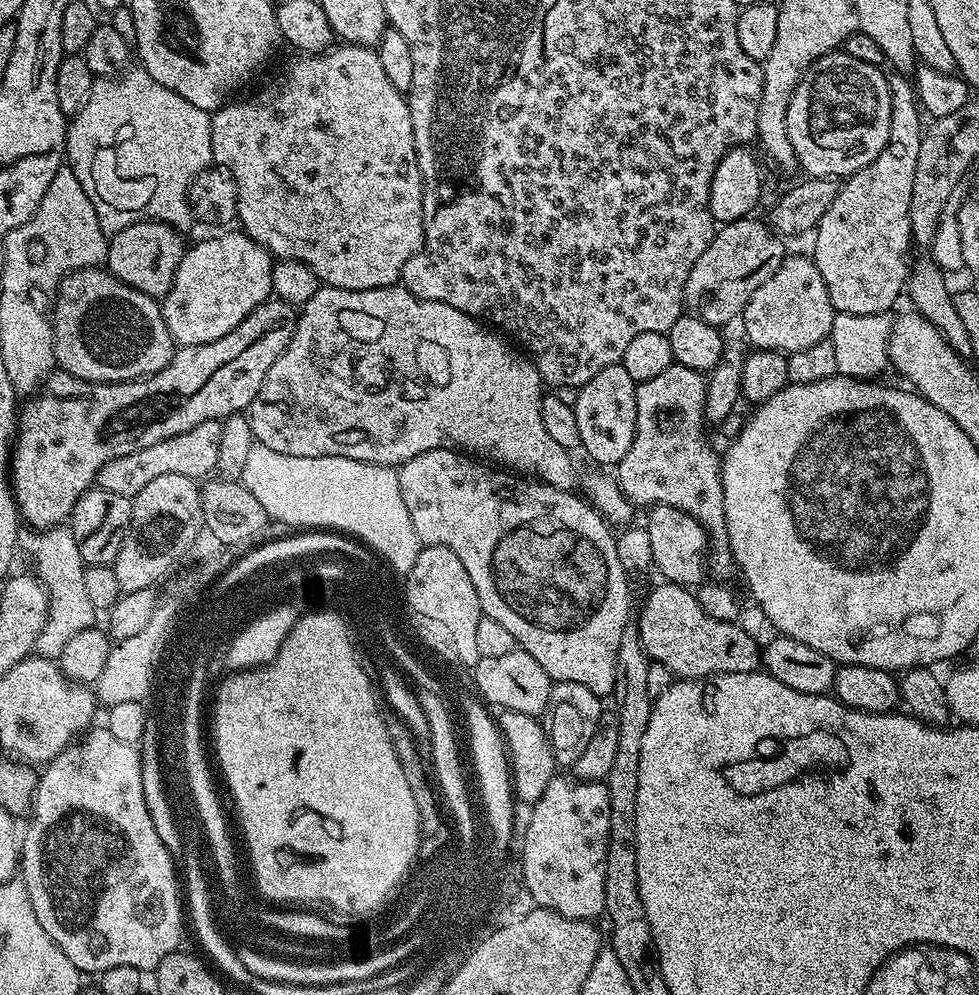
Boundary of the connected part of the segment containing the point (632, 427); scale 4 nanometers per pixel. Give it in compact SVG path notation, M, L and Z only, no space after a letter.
M623 363L606 366L606 370L598 370L590 382L579 388L578 402L576 403L576 417L578 418L578 434L580 435L580 448L588 451L592 460L597 460L597 465L615 466L620 459L630 450L636 433L636 385L638 381L626 374Z

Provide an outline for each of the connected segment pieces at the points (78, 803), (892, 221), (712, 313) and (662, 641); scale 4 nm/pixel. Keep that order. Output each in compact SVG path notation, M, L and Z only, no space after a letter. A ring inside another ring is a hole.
M106 726L95 728L60 751L37 779L28 829L22 832L18 868L42 930L80 973L99 974L110 966L154 970L166 954L181 947L184 924L186 928L182 888L176 885L178 864L162 846L162 838L150 822L150 810L146 810L139 747L114 738Z
M893 71L888 76L888 89L890 90L890 138L886 142L882 154L878 154L878 158L874 158L874 162L870 162L865 168L858 170L853 176L847 177L841 183L837 198L834 199L826 214L822 216L820 224L817 224L814 229L816 241L812 244L812 252L810 251L811 259L815 260L818 266L818 274L822 274L822 282L826 282L826 290L830 294L830 302L833 308L837 312L845 312L846 314L878 314L883 316L891 313L893 311L891 308L895 306L896 299L902 296L908 282L910 259L908 260L907 252L908 248L913 247L912 231L910 230L910 193L914 191L914 170L918 166L918 146L922 146L926 120L917 101L915 85L905 73Z
M745 218L715 229L710 246L702 250L702 258L694 262L690 278L686 278L684 306L691 315L717 326L725 326L732 319L743 317L744 307L754 290L782 266L785 241L772 231L763 219Z
M660 582L660 585L644 600L644 609L640 612L638 627L640 641L649 661L662 662L672 671L673 677L685 680L702 680L718 674L746 674L757 671L762 664L762 648L756 645L756 640L741 625L736 622L718 622L718 618L710 618L698 606L695 591L689 590L683 584L669 584Z

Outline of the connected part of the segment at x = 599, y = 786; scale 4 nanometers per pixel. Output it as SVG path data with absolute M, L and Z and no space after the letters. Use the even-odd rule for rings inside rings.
M553 776L550 786L542 790L542 798L531 805L528 837L524 840L522 871L533 902L541 908L575 920L595 921L605 915L606 902L606 846L610 834L610 794L607 783Z

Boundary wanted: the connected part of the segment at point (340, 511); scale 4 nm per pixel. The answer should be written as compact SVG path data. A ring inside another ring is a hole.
M253 443L246 457L246 470L242 481L245 488L258 498L262 510L273 521L280 524L293 524L296 530L335 530L363 542L373 553L381 552L388 559L394 571L406 574L418 562L421 542L410 522L410 510L402 502L400 478L395 467L387 464L367 464L341 456L322 458L294 458L290 454L278 454L270 446Z

